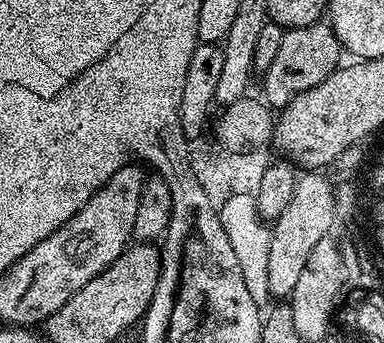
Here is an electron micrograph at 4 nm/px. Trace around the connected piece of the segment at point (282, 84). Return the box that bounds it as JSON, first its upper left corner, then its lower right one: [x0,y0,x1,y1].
[262,22,342,110]

